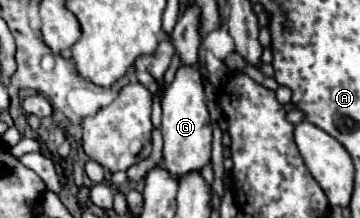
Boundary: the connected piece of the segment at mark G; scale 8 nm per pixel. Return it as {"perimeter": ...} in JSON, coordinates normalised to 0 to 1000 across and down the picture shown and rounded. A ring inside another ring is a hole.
{"perimeter":[[[553,298],[531,317],[497,307],[486,372],[469,390],[453,445],[453,775],[481,812],[503,821],[519,794],[558,784],[586,748],[586,555],[581,509],[569,491],[569,417],[553,335]]]}

